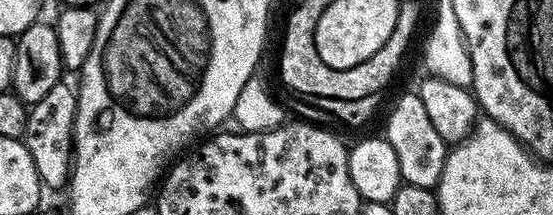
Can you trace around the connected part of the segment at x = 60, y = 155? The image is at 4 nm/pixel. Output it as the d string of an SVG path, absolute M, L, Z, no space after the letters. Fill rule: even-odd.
M60 82L41 98L41 102L30 105L27 113L25 134L21 138L29 150L29 158L33 158L33 166L37 166L39 183L44 189L66 189L71 178L71 165L75 151L75 115L79 97L76 89L66 82Z

